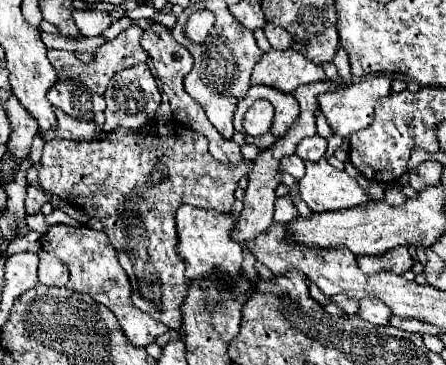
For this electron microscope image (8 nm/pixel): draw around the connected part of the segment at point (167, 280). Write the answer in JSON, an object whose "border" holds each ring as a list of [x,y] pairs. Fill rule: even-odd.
{"border":[[[153,121],[139,129],[115,127],[113,131],[109,131],[107,139],[93,143],[75,143],[65,139],[47,141],[39,169],[39,181],[43,189],[59,195],[63,201],[75,207],[81,205],[89,215],[95,215],[103,223],[103,231],[115,247],[121,267],[129,275],[133,287],[133,303],[141,311],[147,311],[153,319],[159,319],[167,327],[179,331],[179,307],[185,301],[187,279],[185,263],[177,251],[179,235],[175,227],[175,211],[187,201],[201,201],[201,207],[229,213],[235,201],[239,179],[251,169],[253,165],[249,161],[243,165],[225,165],[213,159],[213,155],[207,151],[207,139],[203,135],[197,135],[197,131],[193,131],[191,127],[181,125],[179,121]]]}

